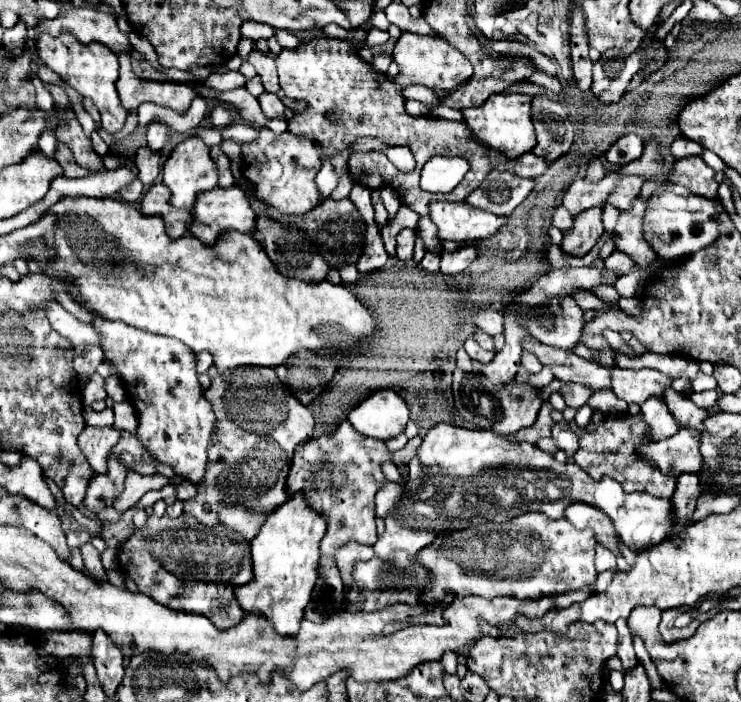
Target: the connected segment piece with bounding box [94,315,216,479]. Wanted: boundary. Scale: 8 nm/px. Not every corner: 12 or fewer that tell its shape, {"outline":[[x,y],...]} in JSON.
{"outline":[[98,315],[138,439],[200,479],[216,417],[194,353]]}

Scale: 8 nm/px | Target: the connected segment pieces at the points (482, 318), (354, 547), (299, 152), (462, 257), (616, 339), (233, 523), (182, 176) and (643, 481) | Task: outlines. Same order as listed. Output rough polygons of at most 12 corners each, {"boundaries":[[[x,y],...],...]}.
{"boundaries":[[[490,307],[472,313],[478,329],[502,333],[502,313]],[[350,541],[336,551],[336,563],[346,585],[348,565],[354,561],[366,561],[372,549]],[[260,129],[242,143],[252,195],[282,215],[318,203],[322,153]],[[478,249],[444,251],[440,271],[456,275],[478,257]],[[605,330],[603,336],[612,347],[633,356],[619,333]],[[222,505],[222,525],[250,541],[268,515],[256,517],[242,505]],[[198,137],[182,141],[164,163],[172,205],[192,209],[214,189],[218,169]],[[608,415],[574,459],[596,481],[670,499],[676,479],[636,447],[652,443],[642,415]]]}

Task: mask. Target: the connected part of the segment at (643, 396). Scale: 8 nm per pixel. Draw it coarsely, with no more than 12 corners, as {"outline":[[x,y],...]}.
{"outline":[[654,369],[610,371],[612,391],[642,405],[670,379]]}

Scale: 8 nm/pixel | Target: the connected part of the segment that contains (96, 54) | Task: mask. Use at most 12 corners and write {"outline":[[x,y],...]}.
{"outline":[[70,33],[40,39],[40,59],[116,133],[128,111],[116,91],[118,57]]}

